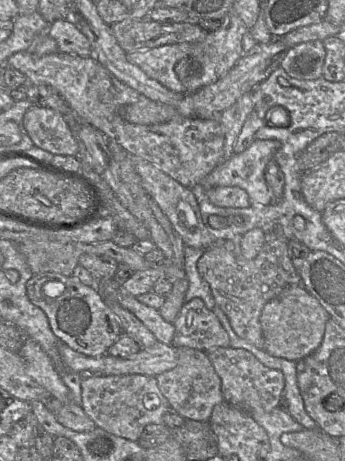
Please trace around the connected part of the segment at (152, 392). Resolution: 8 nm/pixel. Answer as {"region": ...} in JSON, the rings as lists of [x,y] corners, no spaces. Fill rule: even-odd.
{"region":[[[145,375],[100,376],[81,381],[81,395],[86,415],[104,431],[138,442],[148,424],[163,424],[164,413],[170,408],[158,388],[156,377]]]}

